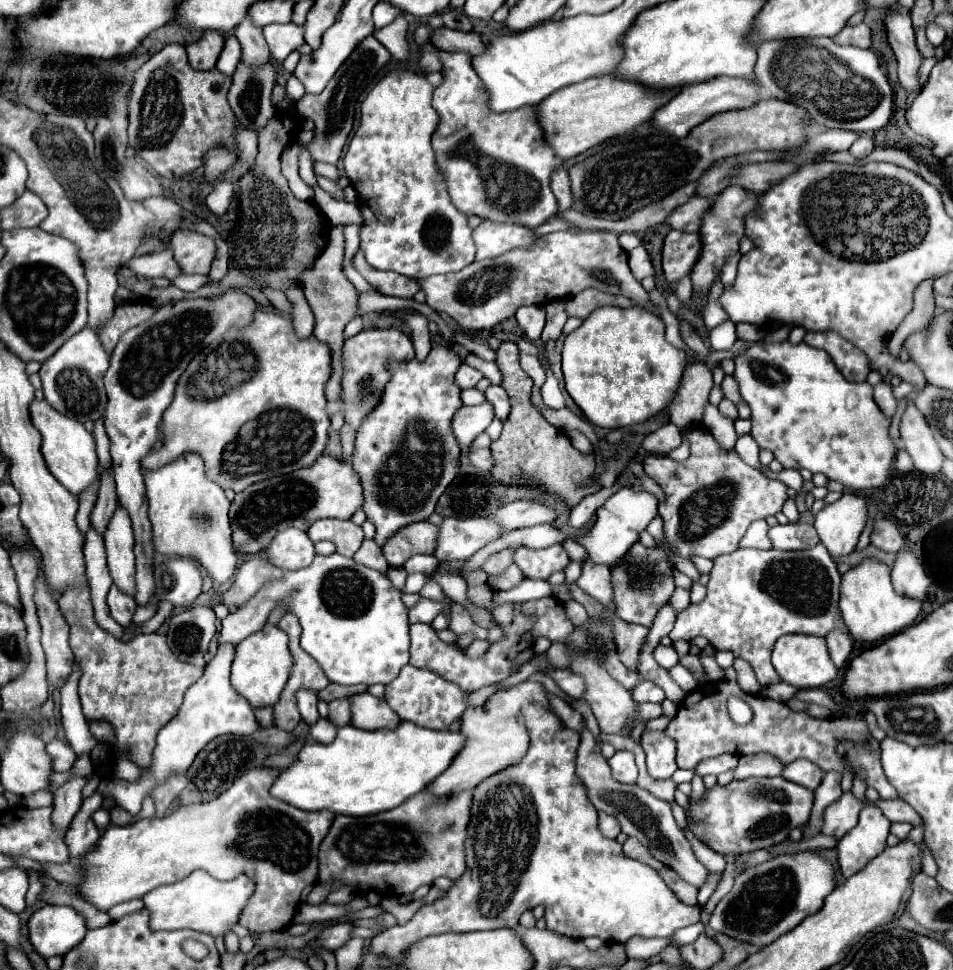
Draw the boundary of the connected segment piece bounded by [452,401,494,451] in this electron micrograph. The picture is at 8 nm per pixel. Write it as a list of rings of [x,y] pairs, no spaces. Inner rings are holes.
[[[484,401],[482,405],[476,407],[460,407],[460,411],[456,411],[452,427],[462,451],[470,447],[474,437],[478,437],[492,423],[492,419],[494,419],[494,407],[490,401]]]

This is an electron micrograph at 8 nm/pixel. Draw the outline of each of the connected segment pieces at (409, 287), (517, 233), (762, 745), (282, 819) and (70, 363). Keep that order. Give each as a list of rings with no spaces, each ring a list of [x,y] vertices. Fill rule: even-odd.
[[[358,249],[358,253],[352,259],[354,269],[376,289],[380,289],[382,295],[392,295],[392,297],[404,297],[404,299],[412,299],[418,291],[420,285],[408,277],[396,275],[394,271],[380,271],[374,269],[370,263],[366,263],[364,259],[364,251]]]
[[[482,221],[474,229],[472,239],[476,243],[476,261],[496,257],[504,251],[510,251],[512,247],[530,247],[536,241],[532,231],[526,227],[488,221]]]
[[[734,681],[698,685],[692,693],[684,697],[676,717],[666,727],[666,733],[676,741],[678,747],[676,763],[680,769],[694,769],[698,761],[722,753],[748,755],[764,751],[776,755],[782,763],[792,763],[804,757],[816,763],[822,771],[844,773],[846,767],[850,767],[854,775],[864,777],[866,787],[874,787],[882,799],[898,799],[896,789],[888,783],[888,779],[884,779],[884,771],[880,765],[880,743],[870,735],[864,719],[858,717],[812,719],[806,713],[790,711],[784,703],[748,695]],[[732,695],[744,699],[752,707],[754,717],[750,723],[738,725],[730,719],[726,703],[728,697]]]
[[[258,767],[252,771],[246,771],[238,777],[232,787],[222,793],[220,797],[208,801],[208,803],[192,803],[192,805],[180,805],[166,817],[152,817],[152,819],[140,819],[126,827],[108,827],[92,851],[84,853],[80,857],[80,869],[82,869],[82,881],[78,885],[72,885],[78,895],[94,905],[98,911],[108,911],[110,907],[140,899],[148,891],[176,883],[190,875],[192,871],[206,871],[214,879],[234,879],[238,875],[246,875],[254,881],[256,891],[248,899],[248,905],[240,913],[238,923],[250,931],[262,933],[262,931],[282,931],[292,923],[292,917],[296,913],[296,907],[300,903],[300,893],[306,885],[314,885],[318,877],[318,845],[328,833],[328,827],[332,825],[334,815],[330,811],[298,811],[296,807],[274,799],[268,789],[274,783],[278,771]]]
[[[84,327],[72,339],[68,339],[68,343],[64,343],[64,347],[56,351],[56,355],[52,355],[42,365],[38,375],[42,379],[46,401],[62,415],[72,417],[80,423],[98,421],[104,415],[104,407],[106,407],[106,391],[102,377],[104,371],[108,369],[108,363],[110,363],[110,355],[104,351],[100,339],[90,327]]]

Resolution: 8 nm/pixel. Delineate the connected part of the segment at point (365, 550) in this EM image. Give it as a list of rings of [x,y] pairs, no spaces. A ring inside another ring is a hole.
[[[372,539],[362,541],[362,547],[356,551],[354,559],[356,559],[356,563],[362,563],[366,567],[380,571],[380,573],[386,573],[386,559],[382,555],[382,549],[376,547],[376,543]]]

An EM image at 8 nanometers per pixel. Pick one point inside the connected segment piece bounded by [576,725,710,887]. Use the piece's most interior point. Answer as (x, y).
(642, 815)

